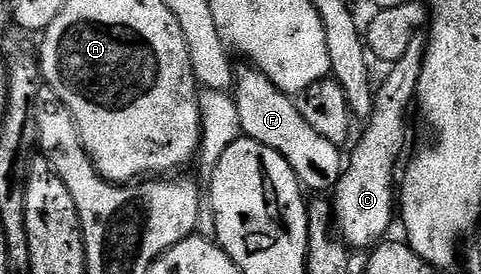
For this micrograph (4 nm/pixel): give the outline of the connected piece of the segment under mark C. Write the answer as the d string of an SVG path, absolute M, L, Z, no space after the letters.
M417 44L403 59L390 66L391 74L384 79L383 86L378 86L377 89L375 111L370 122L372 125L364 131L359 146L357 141L350 150L352 153L349 153L345 172L333 190L333 213L337 218L337 229L352 250L374 250L391 229L395 197L397 201L395 164L407 145L407 108L410 105L412 108L419 92L419 77L424 68L424 58L424 46Z

